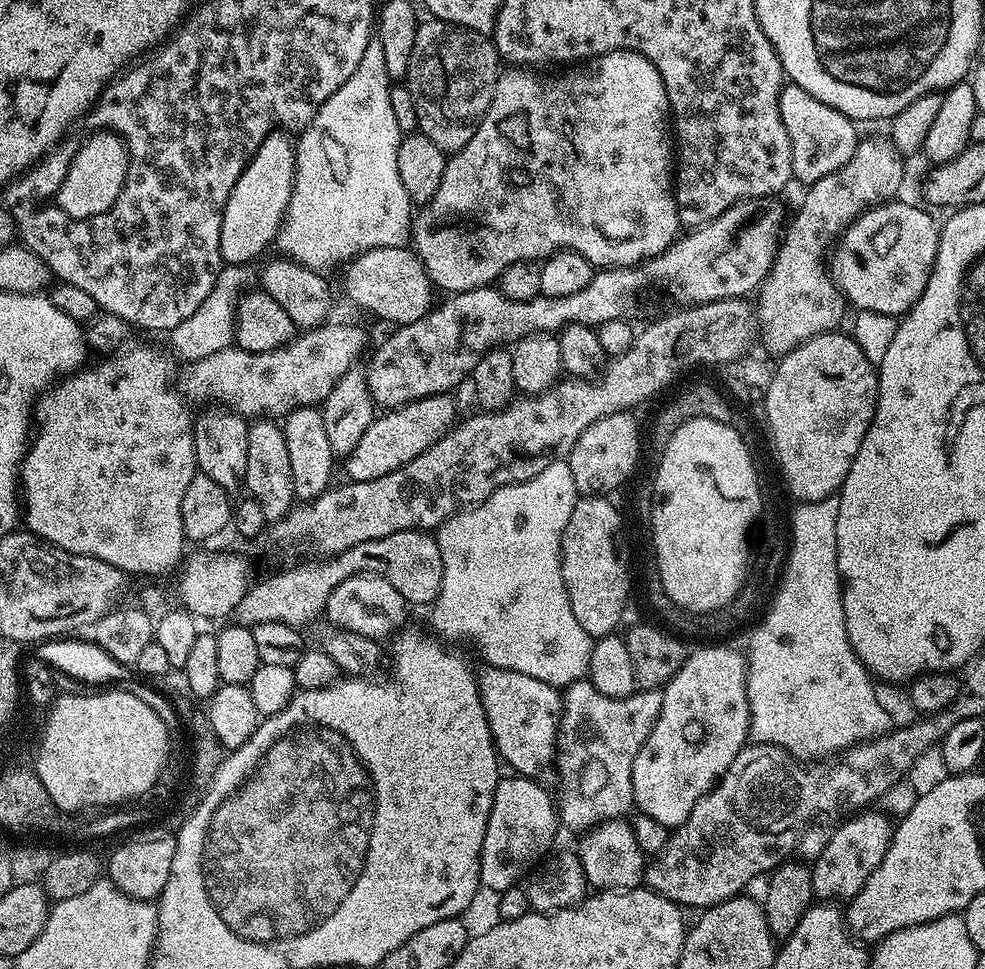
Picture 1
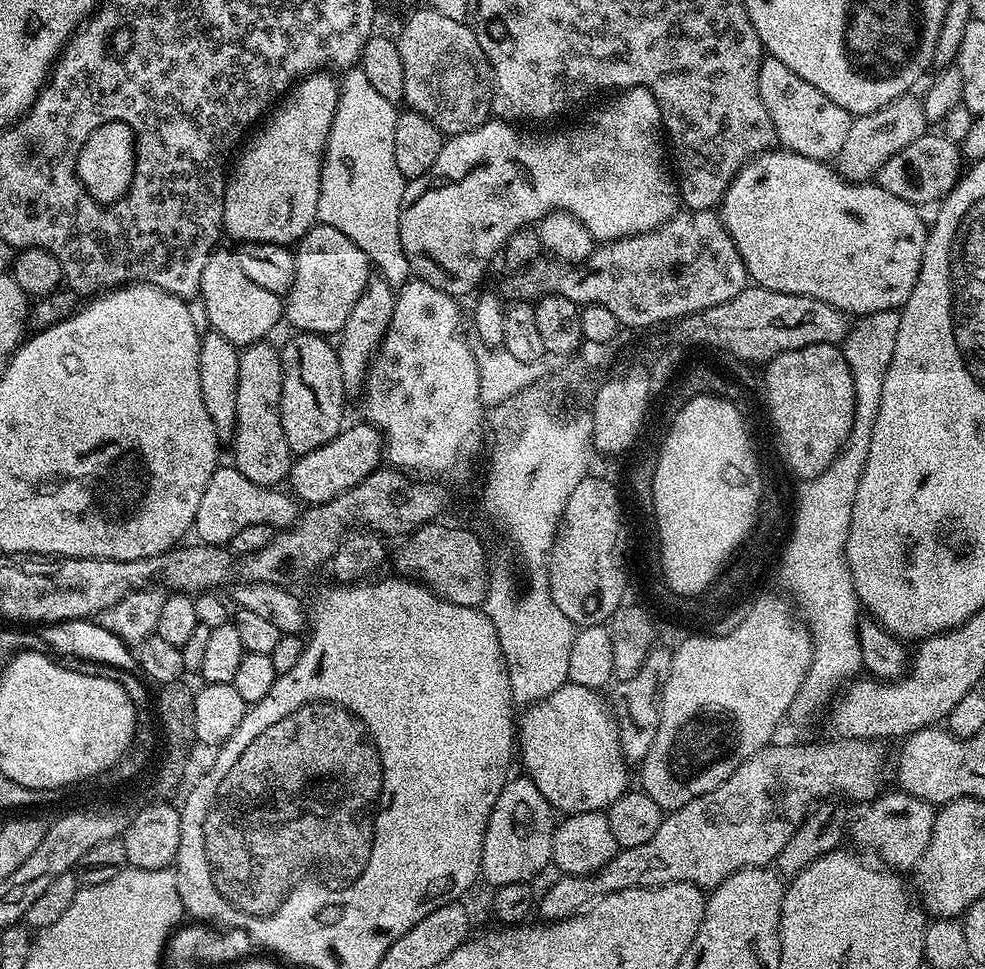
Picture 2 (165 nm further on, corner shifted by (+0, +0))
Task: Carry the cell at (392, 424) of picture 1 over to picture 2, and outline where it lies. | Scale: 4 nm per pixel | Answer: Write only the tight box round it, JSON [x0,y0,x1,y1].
[290,423,384,506]

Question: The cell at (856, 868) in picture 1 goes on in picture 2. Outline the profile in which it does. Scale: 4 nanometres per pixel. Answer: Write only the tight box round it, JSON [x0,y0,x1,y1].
[860,791,937,870]

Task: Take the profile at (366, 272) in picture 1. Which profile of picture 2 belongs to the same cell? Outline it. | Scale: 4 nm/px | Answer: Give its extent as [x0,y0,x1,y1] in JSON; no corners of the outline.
[284,223,374,334]

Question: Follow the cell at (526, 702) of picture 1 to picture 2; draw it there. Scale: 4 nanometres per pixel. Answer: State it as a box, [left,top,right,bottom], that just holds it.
[518,682,629,814]

